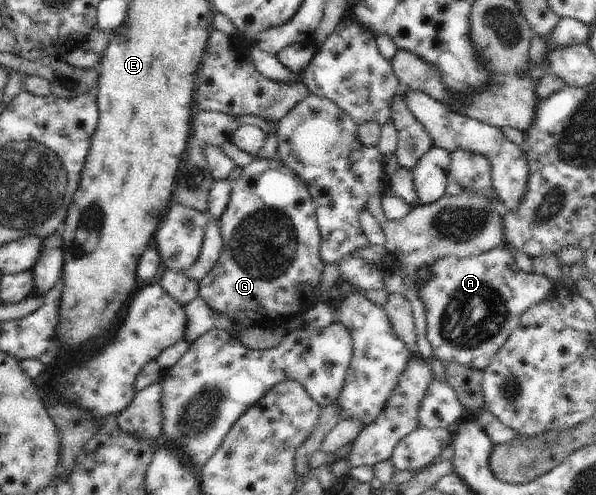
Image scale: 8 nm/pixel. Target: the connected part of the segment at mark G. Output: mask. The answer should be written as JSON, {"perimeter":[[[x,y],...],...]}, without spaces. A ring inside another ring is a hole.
{"perimeter":[[[255,158],[232,183],[226,210],[219,218],[223,240],[220,258],[198,283],[198,294],[214,312],[238,323],[232,328],[235,333],[256,326],[280,328],[286,320],[304,314],[323,299],[318,284],[325,264],[319,253],[321,236],[316,207],[304,181],[280,160]]]}

